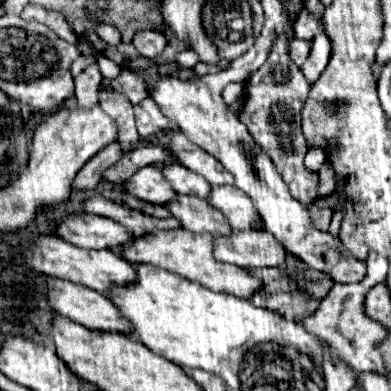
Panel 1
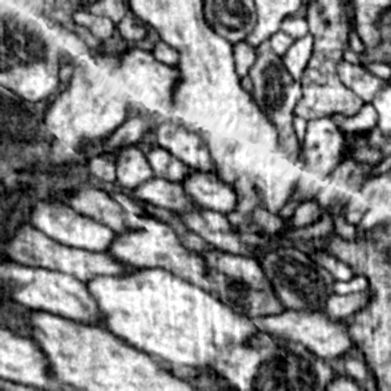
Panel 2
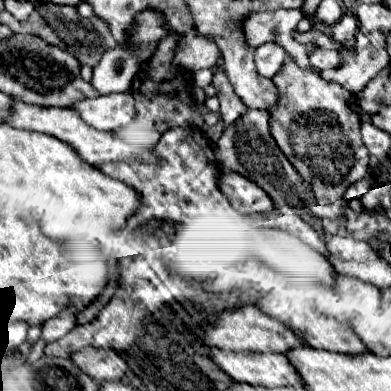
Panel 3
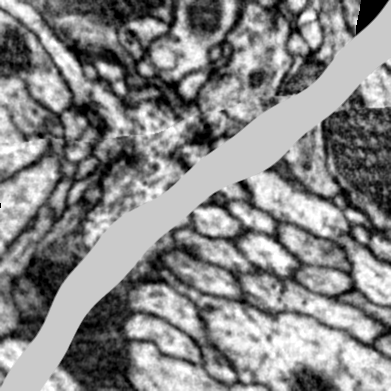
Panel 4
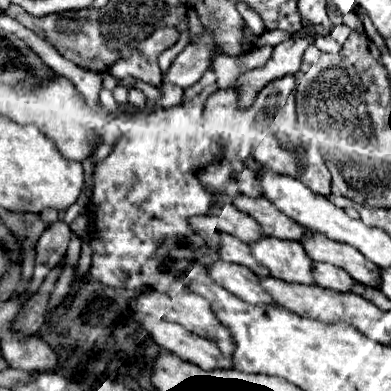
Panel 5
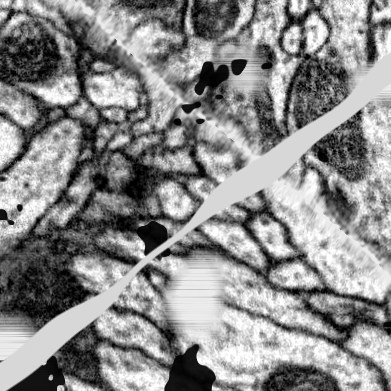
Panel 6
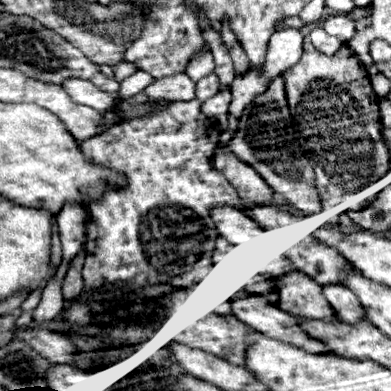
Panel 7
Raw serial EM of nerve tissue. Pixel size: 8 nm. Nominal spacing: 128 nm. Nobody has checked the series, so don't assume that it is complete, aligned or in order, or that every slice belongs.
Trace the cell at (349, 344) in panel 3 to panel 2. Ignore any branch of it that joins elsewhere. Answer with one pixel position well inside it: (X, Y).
(56, 221)

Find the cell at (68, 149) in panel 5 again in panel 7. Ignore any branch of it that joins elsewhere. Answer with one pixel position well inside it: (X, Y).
(8, 86)

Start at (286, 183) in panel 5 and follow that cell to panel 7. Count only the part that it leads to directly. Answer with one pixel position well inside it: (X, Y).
(376, 258)

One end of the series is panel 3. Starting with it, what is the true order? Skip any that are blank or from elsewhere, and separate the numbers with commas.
3, 7, 5, 4, 6, 1, 2

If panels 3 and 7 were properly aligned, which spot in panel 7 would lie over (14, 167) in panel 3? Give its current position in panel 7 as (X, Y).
(20, 145)

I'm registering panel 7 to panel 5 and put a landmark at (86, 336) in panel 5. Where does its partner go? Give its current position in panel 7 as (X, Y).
(79, 320)

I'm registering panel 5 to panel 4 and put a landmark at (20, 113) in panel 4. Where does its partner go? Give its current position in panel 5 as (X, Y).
(42, 127)

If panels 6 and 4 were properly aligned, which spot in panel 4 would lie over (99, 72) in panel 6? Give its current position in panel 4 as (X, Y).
(75, 65)

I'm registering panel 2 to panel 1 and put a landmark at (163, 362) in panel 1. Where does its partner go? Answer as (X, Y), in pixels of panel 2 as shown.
(174, 371)

